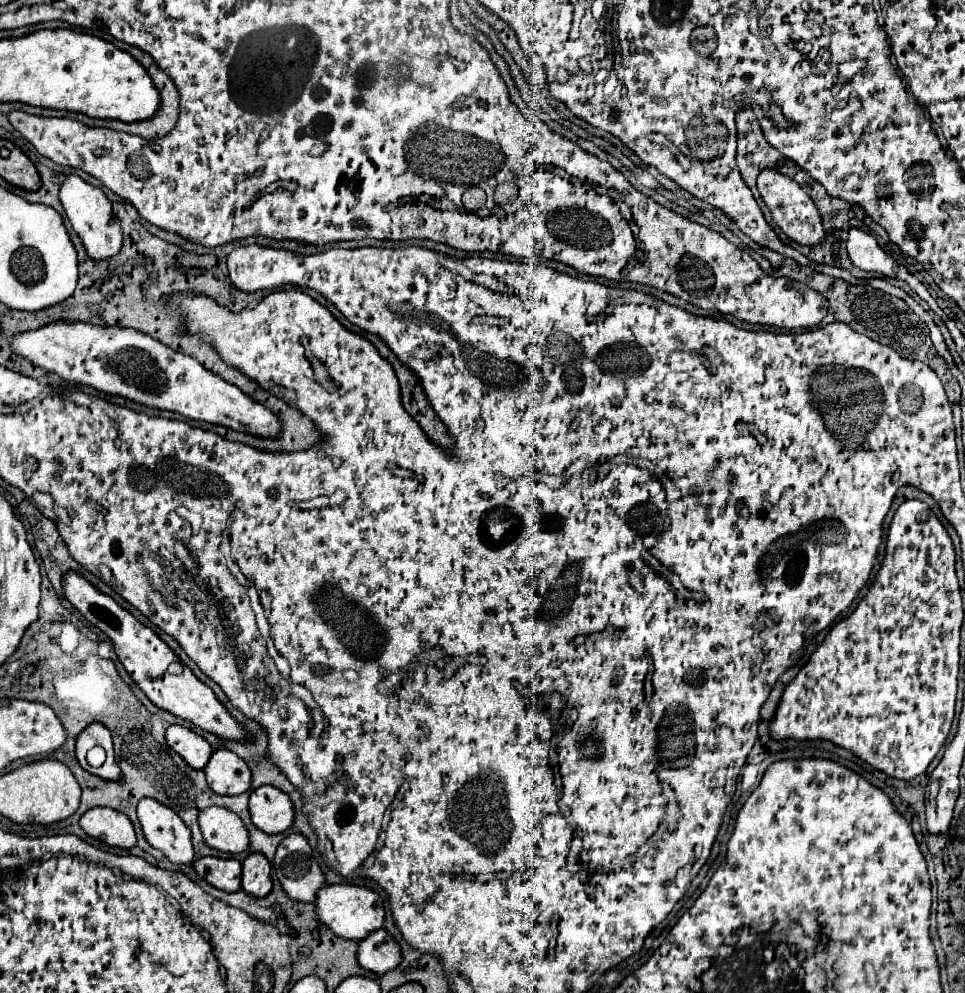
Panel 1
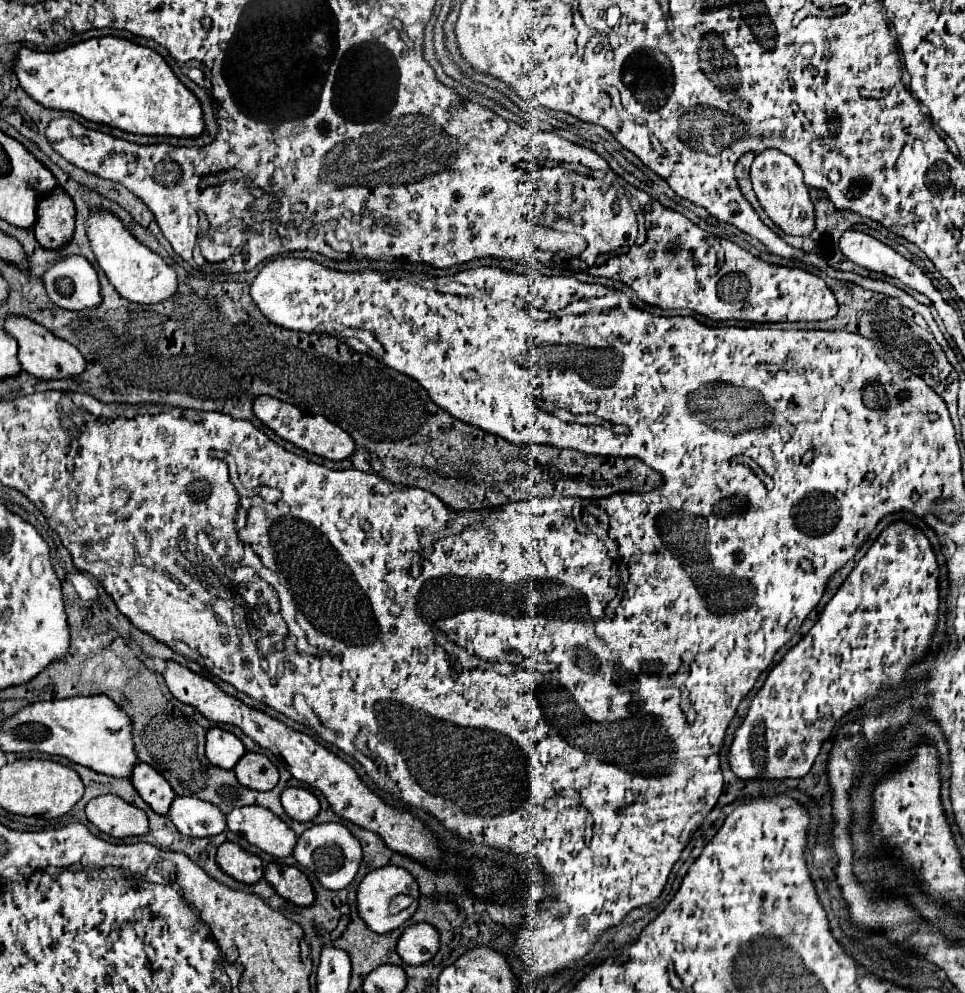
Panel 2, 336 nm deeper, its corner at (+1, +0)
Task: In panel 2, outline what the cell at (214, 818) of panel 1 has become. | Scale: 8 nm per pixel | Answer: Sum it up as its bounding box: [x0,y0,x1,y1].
[227,805,297,857]

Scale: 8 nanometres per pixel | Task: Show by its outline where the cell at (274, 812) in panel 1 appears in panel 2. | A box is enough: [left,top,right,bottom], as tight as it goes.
[281,787,319,821]

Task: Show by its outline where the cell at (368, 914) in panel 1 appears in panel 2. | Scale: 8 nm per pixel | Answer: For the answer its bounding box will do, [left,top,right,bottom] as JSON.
[357,865,419,935]

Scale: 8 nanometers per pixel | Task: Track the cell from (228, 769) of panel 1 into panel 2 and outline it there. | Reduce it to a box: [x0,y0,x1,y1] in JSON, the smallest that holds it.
[233,753,279,791]

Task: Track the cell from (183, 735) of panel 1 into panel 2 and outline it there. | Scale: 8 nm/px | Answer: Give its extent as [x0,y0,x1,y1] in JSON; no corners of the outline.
[205,727,245,769]

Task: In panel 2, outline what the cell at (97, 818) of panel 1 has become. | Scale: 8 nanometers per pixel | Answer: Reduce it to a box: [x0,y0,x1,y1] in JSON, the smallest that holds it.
[87,795,149,837]

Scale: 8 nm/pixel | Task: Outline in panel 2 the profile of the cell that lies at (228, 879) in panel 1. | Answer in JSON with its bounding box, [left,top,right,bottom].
[215,843,263,885]

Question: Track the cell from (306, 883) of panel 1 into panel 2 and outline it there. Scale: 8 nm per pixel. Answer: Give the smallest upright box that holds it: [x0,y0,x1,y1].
[293,823,361,891]

